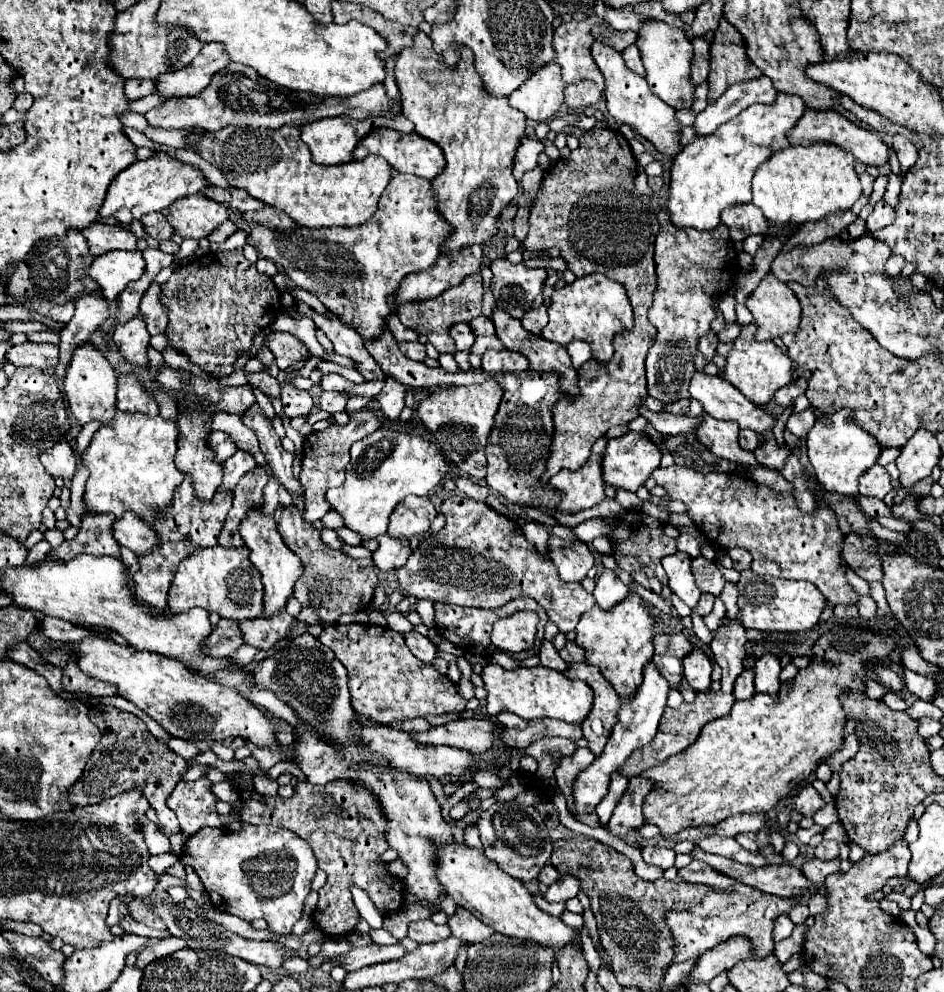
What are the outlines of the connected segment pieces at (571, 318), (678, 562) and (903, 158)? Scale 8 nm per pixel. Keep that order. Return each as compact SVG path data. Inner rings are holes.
M589 274L553 292L549 324L541 330L541 336L561 346L567 346L571 340L583 340L591 346L595 360L609 362L609 358L615 354L613 338L629 328L633 328L633 310L623 284L613 282L603 274Z
M675 552L671 556L665 556L661 560L661 564L667 574L667 580L669 580L667 586L671 588L671 592L675 592L693 610L693 606L697 606L697 602L701 598L701 590L695 586L689 554Z
M897 134L895 140L893 140L893 150L895 150L895 154L897 154L899 162L901 162L903 172L907 172L917 162L917 148L907 136Z

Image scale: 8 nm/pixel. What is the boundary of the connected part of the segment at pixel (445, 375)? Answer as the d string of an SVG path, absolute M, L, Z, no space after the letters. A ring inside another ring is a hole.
M387 324L383 326L381 338L377 338L375 342L373 342L373 340L365 340L365 348L367 348L367 352L373 356L373 360L381 366L381 370L383 370L387 376L393 376L395 380L399 380L399 382L403 382L403 384L407 384L407 386L411 386L411 388L427 388L427 386L431 388L431 386L443 386L443 384L468 386L483 383L489 377L493 377L496 380L499 378L499 375L491 375L482 369L471 368L467 372L462 370L458 372L447 372L447 370L441 368L441 366L439 366L439 368L427 368L423 362L407 360L407 358L399 352L399 348L397 348L397 344L395 344L395 338L393 338L393 334L391 334L391 330L389 330Z

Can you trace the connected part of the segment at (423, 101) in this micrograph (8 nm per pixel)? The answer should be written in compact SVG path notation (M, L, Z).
M417 40L415 46L403 50L397 56L395 80L401 90L403 116L415 124L415 132L419 136L433 140L443 150L447 160L445 170L433 180L433 190L439 198L437 208L455 228L451 238L441 246L441 252L459 250L471 244L487 246L491 236L495 234L495 218L519 194L519 184L513 178L513 160L521 144L521 138L525 136L525 114L513 110L505 96L497 98L485 90L473 66L473 52L463 46L459 62L455 66L447 66L441 54L437 54L431 46L423 46L423 40Z

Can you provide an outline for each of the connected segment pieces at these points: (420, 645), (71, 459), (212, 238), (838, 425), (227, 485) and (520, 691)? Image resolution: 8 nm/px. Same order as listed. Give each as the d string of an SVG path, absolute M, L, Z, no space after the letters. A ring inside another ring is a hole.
M417 630L405 632L403 638L405 638L405 646L407 646L407 648L413 652L413 656L417 656L419 660L431 664L431 662L437 658L437 652L435 652L433 642L431 642L427 636L421 636Z
M61 440L57 442L57 446L45 450L41 454L41 464L53 478L61 476L63 480L71 480L77 472L77 458L67 440Z
M225 220L225 222L223 222L221 226L217 226L207 238L209 238L209 242L225 242L235 230L237 230L235 222L233 222L233 220Z
M843 408L829 416L821 416L815 422L815 426L807 434L807 454L809 462L815 468L817 482L821 482L825 490L853 496L857 494L859 476L877 464L881 446L873 434L865 432L859 424L855 424L851 410Z
M237 450L225 464L225 476L223 476L223 484L219 488L223 490L233 490L235 484L239 482L239 478L249 472L251 468L255 468L255 458L251 452L245 450Z
M491 662L483 666L481 678L487 690L487 712L491 716L507 710L525 720L537 720L547 716L563 722L581 722L589 714L593 704L593 692L583 680L571 680L561 672L549 670L545 666L505 670L499 664Z

